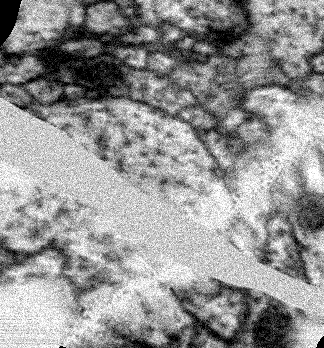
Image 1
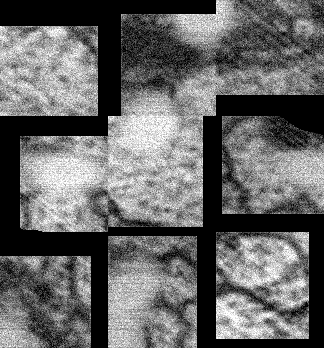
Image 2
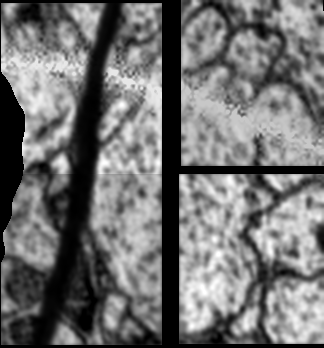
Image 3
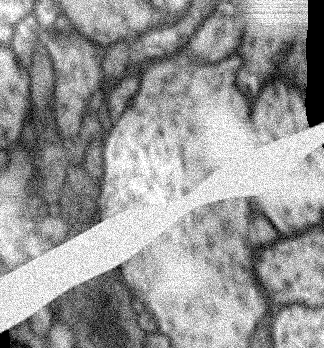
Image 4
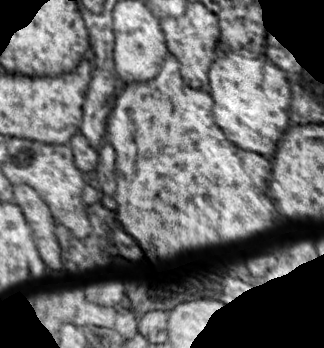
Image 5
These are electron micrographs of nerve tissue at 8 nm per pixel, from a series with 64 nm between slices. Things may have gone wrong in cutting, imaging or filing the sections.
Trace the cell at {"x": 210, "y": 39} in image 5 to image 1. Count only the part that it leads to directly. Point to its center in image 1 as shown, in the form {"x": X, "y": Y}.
{"x": 223, "y": 315}

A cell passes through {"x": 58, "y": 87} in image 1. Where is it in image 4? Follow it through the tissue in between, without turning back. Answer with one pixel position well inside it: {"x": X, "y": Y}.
{"x": 159, "y": 347}

